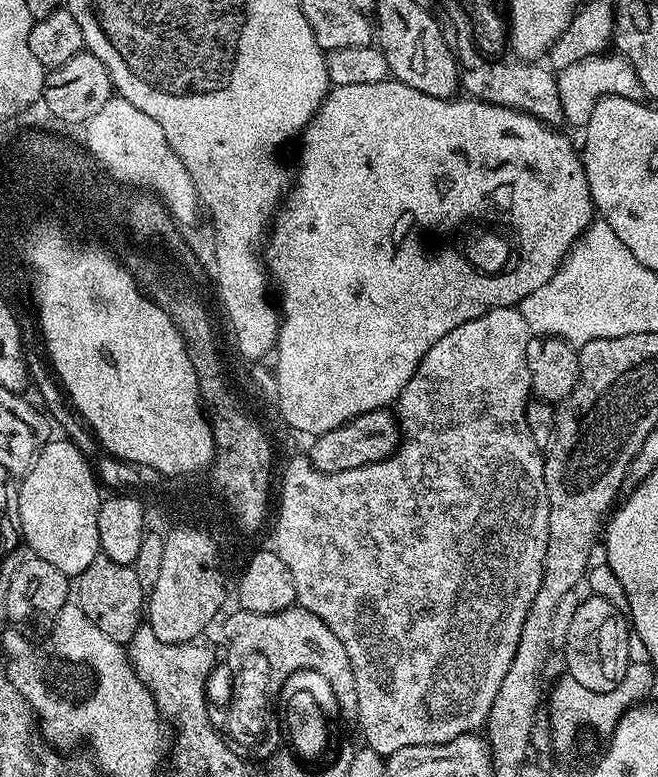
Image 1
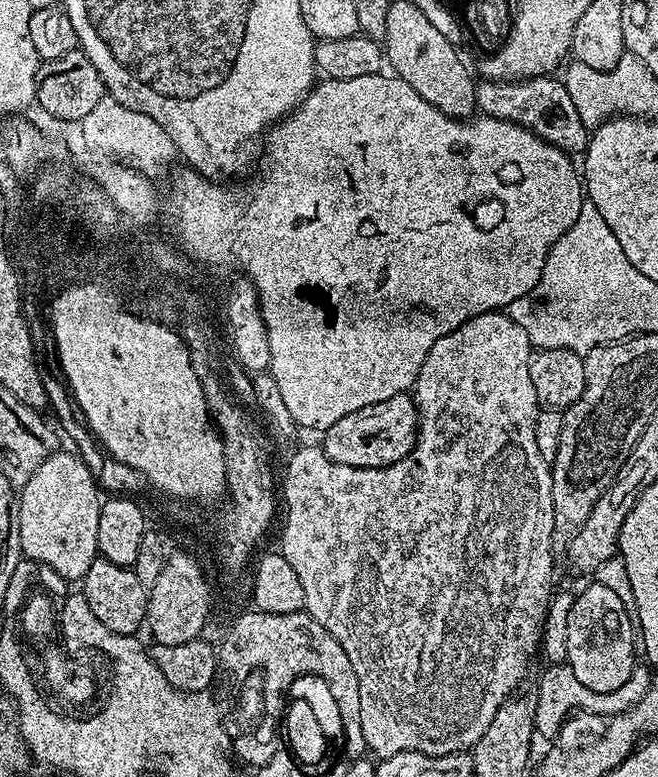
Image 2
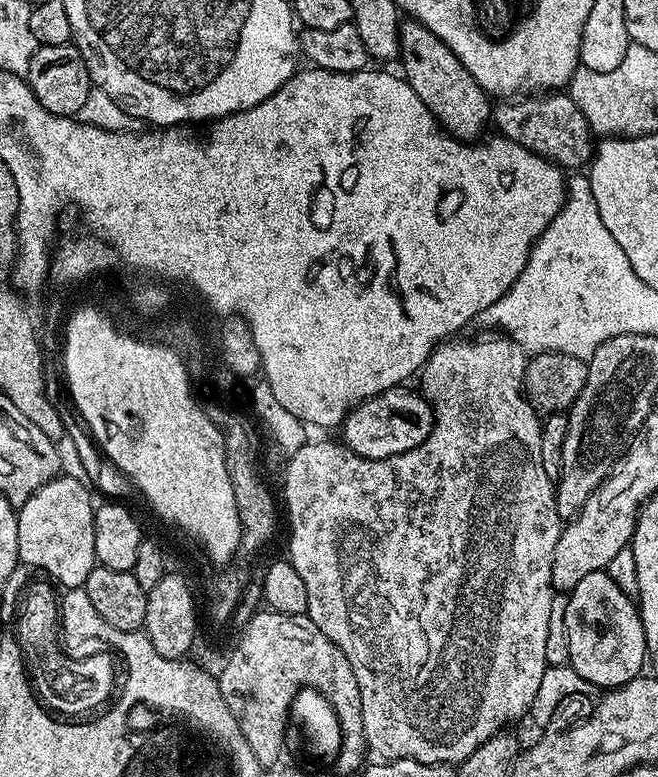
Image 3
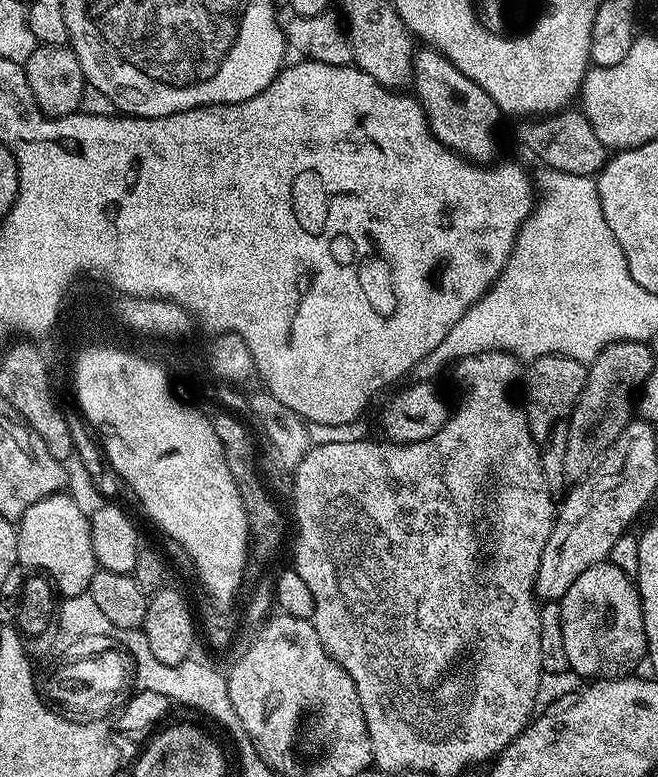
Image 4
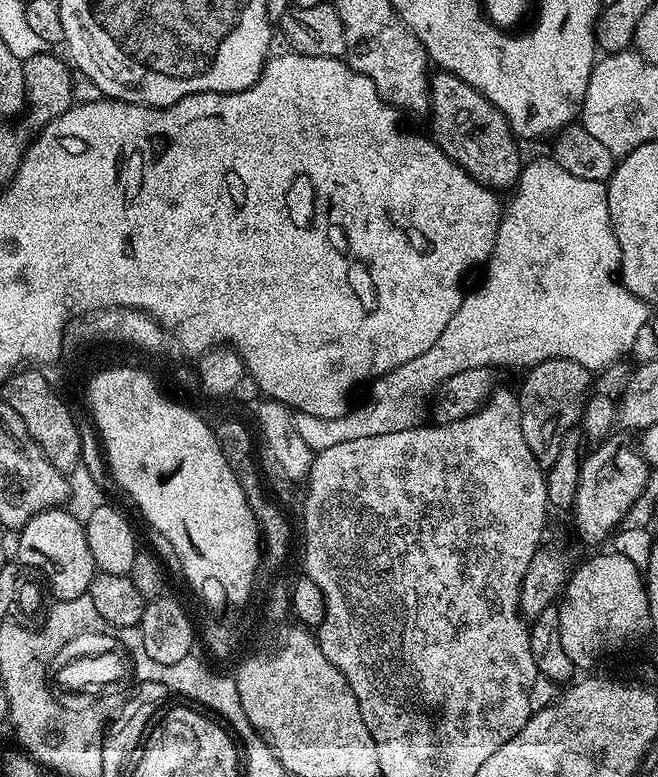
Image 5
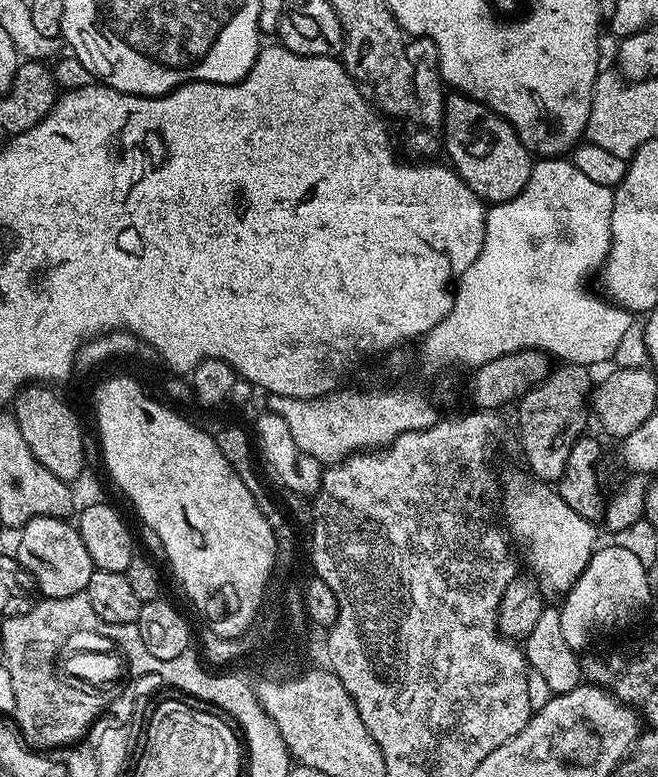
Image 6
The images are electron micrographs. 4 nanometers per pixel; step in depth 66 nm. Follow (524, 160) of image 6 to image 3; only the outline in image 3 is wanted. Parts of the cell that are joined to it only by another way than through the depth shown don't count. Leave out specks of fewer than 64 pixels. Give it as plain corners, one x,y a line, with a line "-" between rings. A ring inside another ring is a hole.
408,18
400,25
399,60
404,67
403,79
407,80
414,94
418,94
422,102
426,102
430,114
441,128
457,140
475,141
479,137
476,135
483,130
484,123
489,123
493,105
484,88
474,82
470,70
466,70
466,66
458,62
454,50
450,50
450,46
446,46
446,42
438,38
438,34
430,34
426,26

